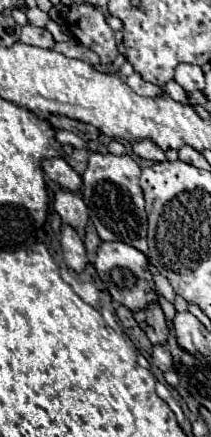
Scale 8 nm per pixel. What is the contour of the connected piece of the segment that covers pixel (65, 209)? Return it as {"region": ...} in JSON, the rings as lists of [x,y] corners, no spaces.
{"region":[[[59,190],[55,192],[55,200],[53,200],[53,208],[55,212],[61,216],[61,220],[69,226],[73,226],[77,230],[79,236],[85,234],[85,226],[87,226],[87,206],[81,200],[79,194],[69,192],[69,190]]]}

